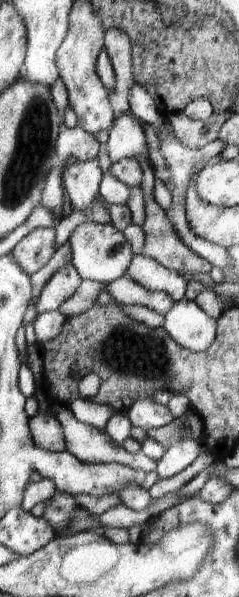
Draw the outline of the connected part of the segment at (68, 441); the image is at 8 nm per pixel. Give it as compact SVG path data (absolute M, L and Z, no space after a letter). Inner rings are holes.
M52 402L50 407L63 429L66 451L72 454L76 460L80 460L82 463L95 464L119 463L146 473L156 470L156 460L145 456L141 452L129 454L121 445L118 445L112 438L109 438L109 435L104 430L99 430L94 426L89 426L88 424L78 421L65 405Z

